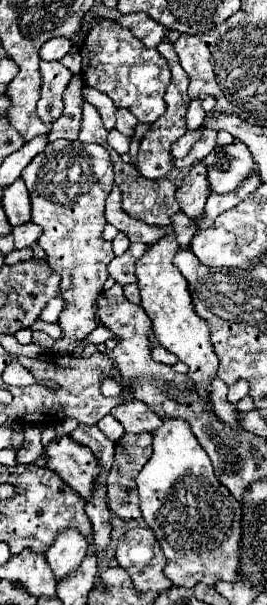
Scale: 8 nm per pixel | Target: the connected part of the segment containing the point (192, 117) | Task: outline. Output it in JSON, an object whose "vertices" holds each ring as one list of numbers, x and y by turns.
{"vertices":[[193,99,189,103,186,113,188,130,197,130,201,127,202,121,206,115,201,107,201,100]]}

